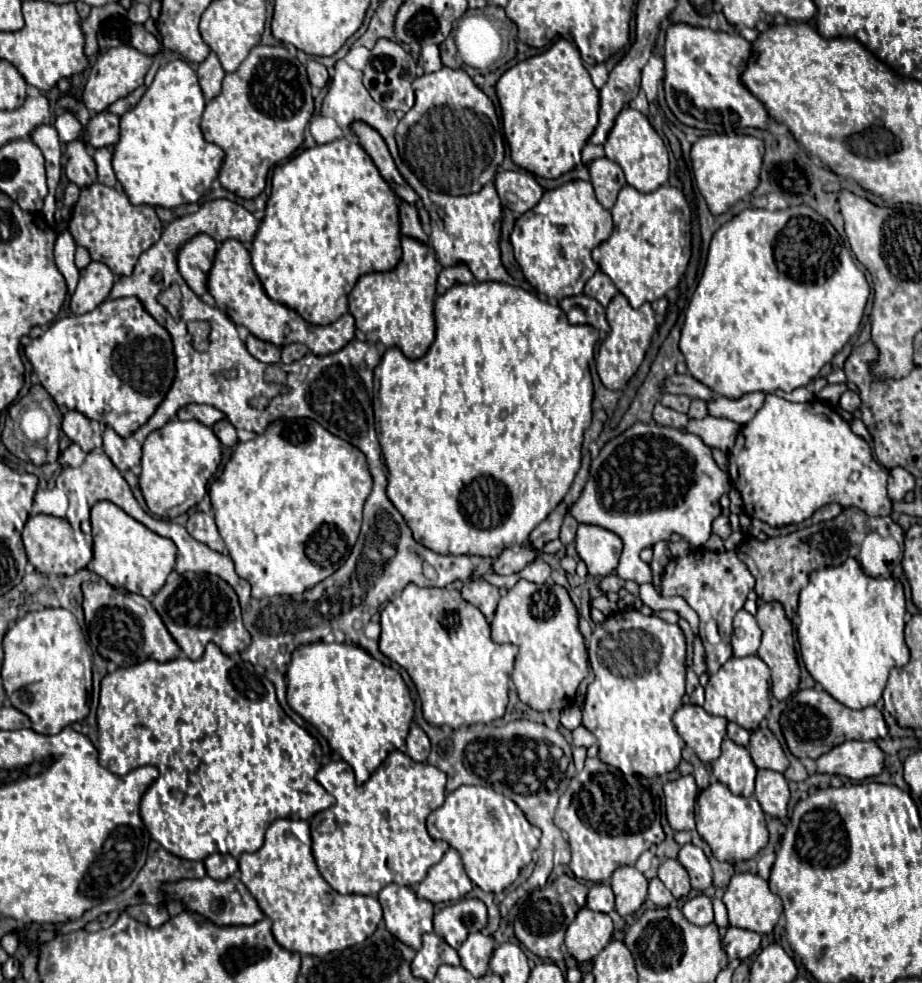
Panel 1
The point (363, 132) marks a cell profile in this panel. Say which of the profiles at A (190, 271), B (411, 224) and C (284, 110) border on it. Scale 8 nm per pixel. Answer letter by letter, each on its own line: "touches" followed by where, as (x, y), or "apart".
A: apart
B: touches (407, 201)
C: apart

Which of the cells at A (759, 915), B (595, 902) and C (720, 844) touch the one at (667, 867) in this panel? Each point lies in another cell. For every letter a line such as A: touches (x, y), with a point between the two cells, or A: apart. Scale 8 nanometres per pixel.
A: apart
B: apart
C: apart

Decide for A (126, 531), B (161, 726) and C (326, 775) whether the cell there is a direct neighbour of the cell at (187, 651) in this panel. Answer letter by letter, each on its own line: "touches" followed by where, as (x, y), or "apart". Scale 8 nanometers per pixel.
A: touches (162, 585)
B: touches (205, 652)
C: apart

